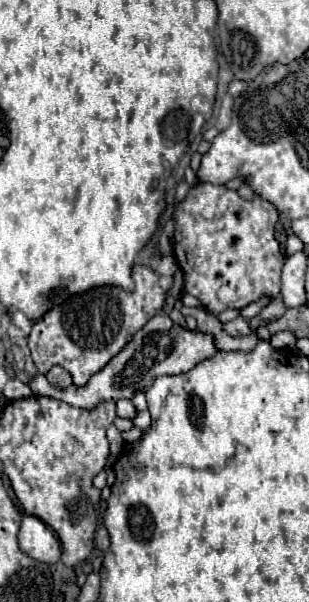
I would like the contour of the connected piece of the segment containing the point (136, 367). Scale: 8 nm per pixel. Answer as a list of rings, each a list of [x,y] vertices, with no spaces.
[[[159,312],[143,326],[143,330],[137,332],[137,336],[115,358],[111,358],[111,362],[101,372],[91,376],[91,380],[85,386],[79,388],[71,384],[69,388],[59,390],[59,388],[53,388],[47,380],[43,380],[43,376],[37,376],[35,380],[31,380],[29,386],[39,396],[51,396],[71,406],[93,410],[95,406],[99,406],[99,402],[117,402],[119,398],[133,398],[137,392],[147,392],[151,384],[155,382],[155,378],[183,374],[191,370],[197,362],[211,358],[215,352],[217,348],[211,336],[185,330],[179,324],[171,322],[171,318],[165,312]]]

